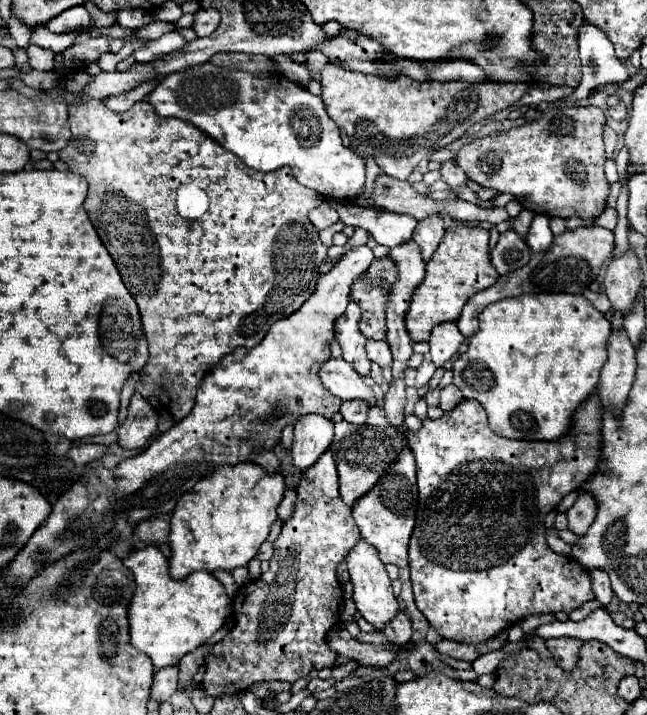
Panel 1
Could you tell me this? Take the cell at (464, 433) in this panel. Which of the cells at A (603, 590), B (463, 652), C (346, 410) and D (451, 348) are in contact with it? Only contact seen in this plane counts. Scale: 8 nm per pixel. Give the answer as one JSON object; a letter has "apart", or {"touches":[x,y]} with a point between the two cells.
{"A":{"touches":[591,584]},"B":{"touches":[459,641]},"C":"apart","D":"apart"}

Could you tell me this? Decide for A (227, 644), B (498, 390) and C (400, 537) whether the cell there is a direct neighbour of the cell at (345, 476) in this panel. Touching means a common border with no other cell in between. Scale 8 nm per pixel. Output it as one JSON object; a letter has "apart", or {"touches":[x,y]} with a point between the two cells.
{"A":{"touches":[338,480]},"B":"apart","C":{"touches":[380,476]}}

